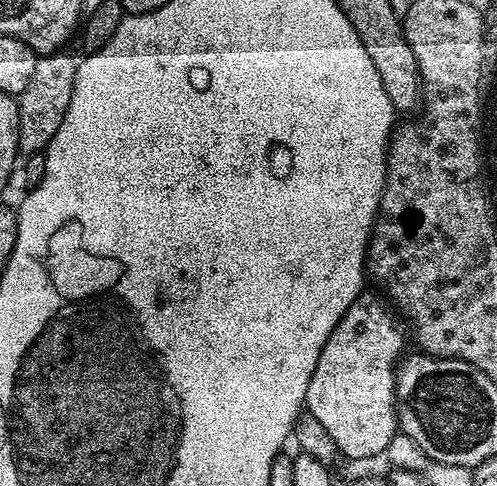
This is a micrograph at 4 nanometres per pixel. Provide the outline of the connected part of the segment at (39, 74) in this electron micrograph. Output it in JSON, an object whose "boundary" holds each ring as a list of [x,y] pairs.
{"boundary":[[[62,50],[53,53],[52,56],[38,56],[35,62],[35,71],[31,73],[31,82],[27,82],[27,90],[16,97],[17,117],[17,146],[25,156],[35,156],[44,153],[49,147],[51,138],[59,134],[59,126],[63,126],[63,118],[67,114],[67,106],[71,106],[71,94],[75,90],[75,74],[77,73],[78,61],[68,56],[68,51]]]}

